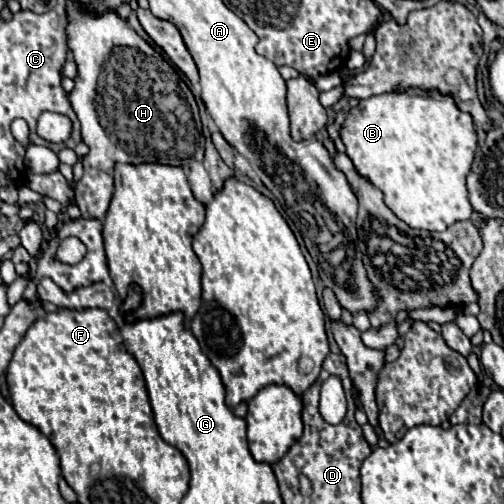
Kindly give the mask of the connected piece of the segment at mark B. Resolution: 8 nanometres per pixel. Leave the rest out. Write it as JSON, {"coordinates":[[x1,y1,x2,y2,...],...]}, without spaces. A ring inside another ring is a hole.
{"coordinates":[[406,90,360,100,356,108,350,108,342,130,342,142,358,172,366,174,370,182,382,190,388,208,410,228,444,230,458,220,470,218,472,206,468,200,466,178,468,172,472,172,472,160,476,154,476,130,472,116,460,112,450,96]]}

